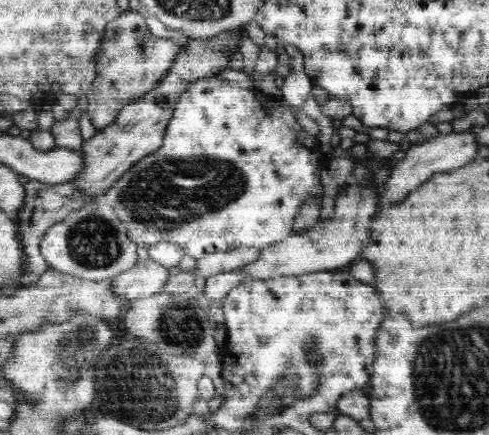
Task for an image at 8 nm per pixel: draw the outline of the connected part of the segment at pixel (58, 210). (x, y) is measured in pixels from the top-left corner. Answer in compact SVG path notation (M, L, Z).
M29 179L29 182L24 185L25 187L25 203L21 212L16 217L16 222L19 228L20 244L23 249L23 272L19 276L19 283L23 285L35 284L39 277L47 268L50 268L47 261L40 251L40 242L47 233L47 230L51 228L57 221L63 220L63 218L71 211L83 208L87 204L91 204L96 200L94 197L87 197L83 193L77 191L75 185L69 183L63 184L46 184L37 180Z

